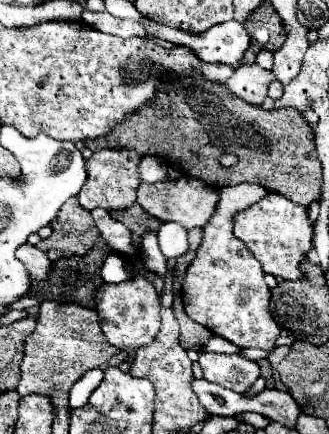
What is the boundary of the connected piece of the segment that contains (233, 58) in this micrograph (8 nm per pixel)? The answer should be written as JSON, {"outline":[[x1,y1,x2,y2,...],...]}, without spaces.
{"outline":[[142,17,142,23,146,27,148,33,156,35,156,37,162,37,166,41,172,41,174,45,184,45,188,49,192,49,196,53,198,59,202,59,204,63,222,63,222,65,228,65,228,67,240,67,242,65,242,57,250,45,250,35,248,31,238,23,238,21,226,21,226,23,220,23,216,27,210,27,208,31,204,33,186,33,186,31,176,31,176,27,166,27,162,23,156,23,148,17]]}

